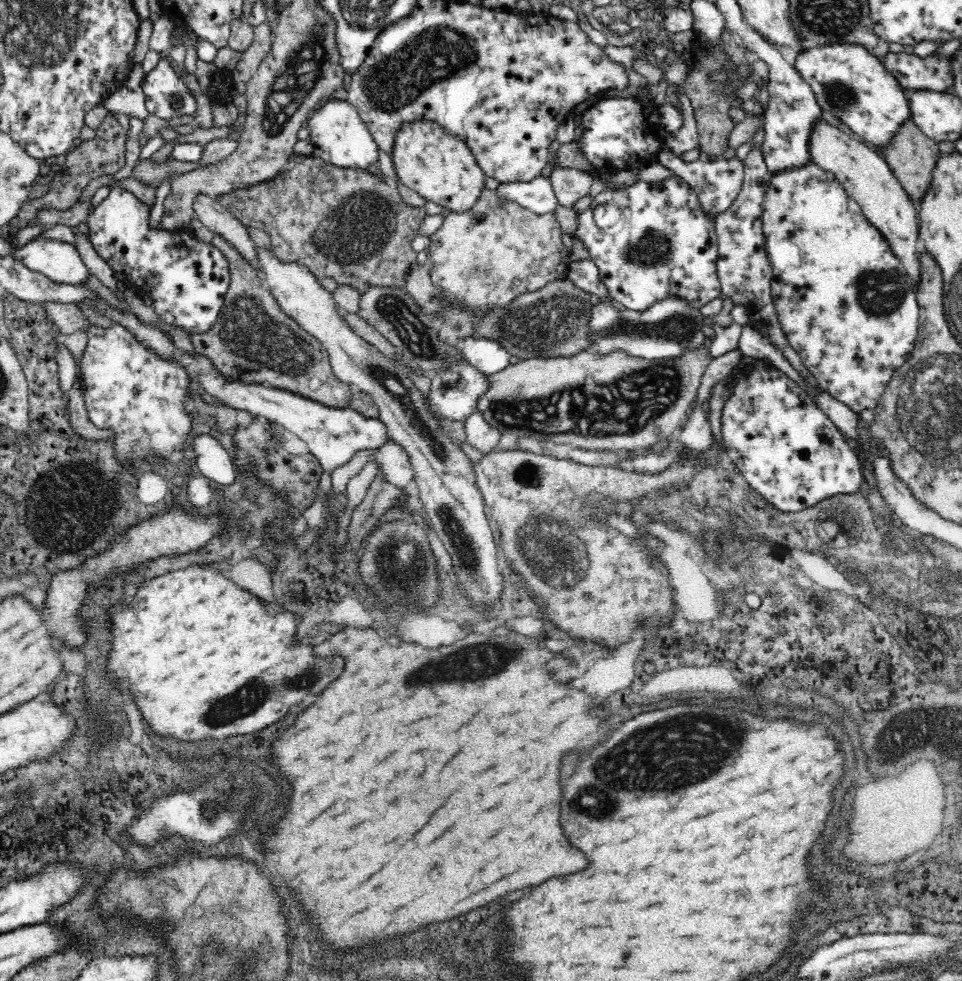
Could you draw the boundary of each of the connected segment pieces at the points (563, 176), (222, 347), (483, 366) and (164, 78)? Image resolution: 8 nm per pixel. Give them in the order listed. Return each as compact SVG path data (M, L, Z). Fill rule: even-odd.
M552 157L550 163L551 173L548 179L560 205L570 208L580 198L589 195L593 178L588 172L560 165L556 163L556 157Z
M215 234L211 244L230 262L231 282L214 329L189 336L193 350L210 357L218 370L231 379L291 390L329 407L346 408L354 389L334 374L328 351L293 318L282 312L266 288L260 271L245 260L224 236Z
M476 338L465 343L464 356L472 365L490 374L504 370L509 364L509 356L500 342L490 338Z
M161 59L154 70L146 73L141 86L149 114L154 114L169 122L180 115L194 117L197 112L198 100L187 88L182 74L175 68L174 61L169 62L167 59ZM169 94L182 96L183 107L180 112L171 110L168 104Z

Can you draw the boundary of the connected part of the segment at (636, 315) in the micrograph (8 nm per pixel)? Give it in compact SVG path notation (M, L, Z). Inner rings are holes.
M599 297L599 301L590 307L587 318L590 346L586 350L599 358L612 352L623 352L626 356L643 360L676 360L686 352L704 347L706 334L702 328L705 316L684 298L666 297L639 311L618 305L613 298Z

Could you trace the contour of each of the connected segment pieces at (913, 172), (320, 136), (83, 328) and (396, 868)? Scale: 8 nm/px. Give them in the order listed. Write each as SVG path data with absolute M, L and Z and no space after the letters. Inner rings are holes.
M910 118L906 119L898 127L898 130L894 131L892 138L882 148L875 147L874 144L869 144L868 142L866 144L874 149L878 155L881 155L892 171L892 174L906 191L906 194L918 204L921 196L929 187L934 163L941 153L937 147L937 142L933 138L926 136Z
M334 98L323 103L306 127L309 130L308 141L314 148L312 156L316 158L343 169L366 169L377 160L377 142L359 112L347 100Z
M46 302L42 306L44 306L44 310L47 310L48 319L52 320L64 335L88 332L93 326L92 322L84 315L82 309L73 304Z
M346 626L334 633L330 639L315 646L314 651L322 657L332 655L344 657L346 661L344 672L340 674L338 682L334 682L334 686L324 690L322 698L298 718L296 722L298 726L288 730L274 746L274 752L278 754L278 760L286 776L290 776L290 780L294 782L294 798L292 798L292 812L280 824L276 834L266 840L272 852L266 860L272 872L278 874L280 880L284 880L290 888L294 888L294 892L298 892L304 906L312 910L312 916L316 914L316 920L322 932L326 932L326 938L330 938L338 948L344 946L349 949L372 938L380 938L382 941L391 939L400 933L417 930L420 924L440 922L440 920L454 918L458 914L466 914L478 906L492 902L502 894L526 886L542 884L562 874L574 874L586 870L586 866L590 866L590 858L586 858L582 850L574 848L568 842L568 838L564 836L564 828L560 824L560 816L562 816L560 800L564 800L562 760L566 758L566 754L588 756L596 746L604 744L610 738L612 730L616 728L614 724L610 724L610 718L604 712L600 712L600 716L594 714L596 708L602 710L604 706L602 704L594 706L592 694L574 688L572 680L566 682L554 680L548 662L556 660L560 654L546 648L544 636L524 636L508 630L506 634L496 636L498 642L488 642L490 640L488 636L470 630L462 638L456 638L452 644L438 646L438 648L424 648L424 645L406 641L392 644L388 637L389 635L379 627Z

